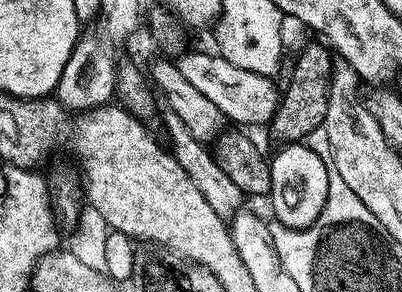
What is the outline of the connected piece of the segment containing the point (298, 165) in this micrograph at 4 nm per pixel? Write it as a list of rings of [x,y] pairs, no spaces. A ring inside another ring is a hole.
[[[307,143],[285,144],[275,149],[276,157],[271,157],[270,178],[272,179],[272,191],[270,201],[272,200],[272,212],[277,221],[285,224],[287,228],[306,228],[313,224],[322,214],[322,210],[328,201],[328,170],[329,165],[322,159],[314,149],[308,147]]]

